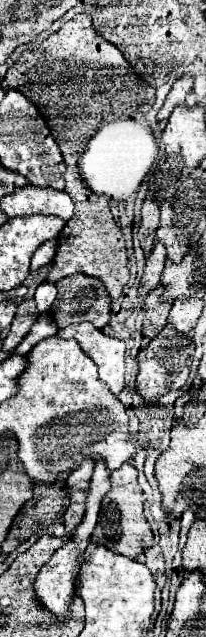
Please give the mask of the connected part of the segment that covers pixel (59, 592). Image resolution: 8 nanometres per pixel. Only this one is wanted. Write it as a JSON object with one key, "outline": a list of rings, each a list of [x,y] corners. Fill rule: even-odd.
{"outline":[[[97,461],[95,463],[95,471],[93,471],[93,477],[91,477],[91,487],[89,487],[89,493],[87,493],[87,501],[85,501],[85,515],[83,515],[83,521],[75,527],[69,543],[65,543],[63,547],[59,547],[51,559],[39,567],[37,575],[35,575],[35,599],[41,603],[41,607],[51,613],[55,619],[59,621],[67,621],[69,619],[69,607],[71,607],[71,601],[73,601],[73,593],[75,593],[75,577],[79,573],[79,565],[83,561],[83,553],[85,553],[85,547],[91,539],[91,533],[95,529],[95,523],[97,523],[97,515],[99,515],[99,507],[101,507],[101,499],[105,497],[105,493],[109,491],[109,475],[111,471],[105,467],[103,461]]]}

